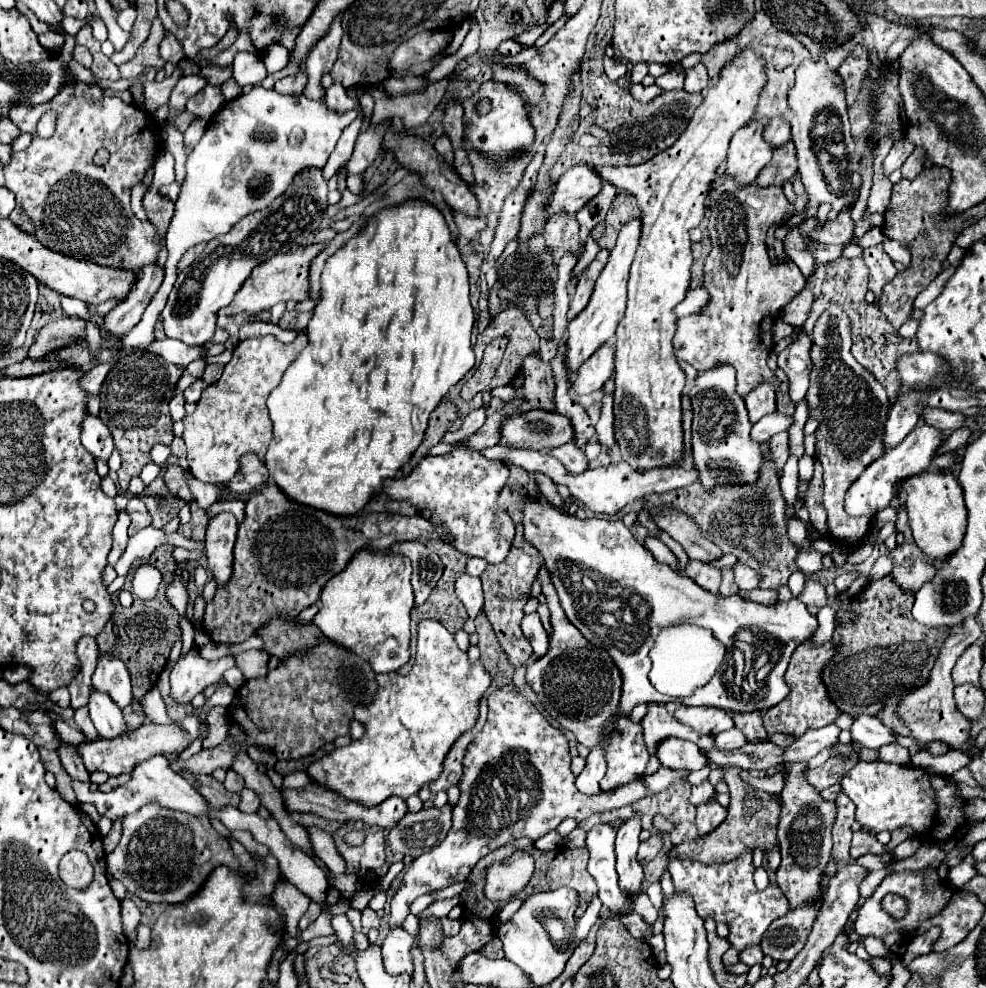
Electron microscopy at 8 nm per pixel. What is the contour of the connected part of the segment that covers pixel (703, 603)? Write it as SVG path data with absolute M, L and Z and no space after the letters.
M530 496L526 502L524 536L542 554L568 620L588 642L604 648L620 668L624 678L620 710L632 712L636 704L675 701L652 686L648 678L648 650L650 628L666 628L682 622L710 628L728 650L712 682L696 688L688 698L678 698L677 703L706 704L730 712L756 712L776 706L789 694L784 672L792 650L818 628L818 620L808 614L798 598L764 606L744 600L738 594L724 598L706 592L668 564L656 562L622 520L580 520L546 504L542 496Z

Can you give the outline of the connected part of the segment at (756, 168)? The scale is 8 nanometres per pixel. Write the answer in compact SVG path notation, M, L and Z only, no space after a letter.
M754 120L746 128L738 130L730 142L724 172L734 180L738 188L752 184L758 172L764 168L764 164L772 158L774 148L764 144L762 132L764 124Z

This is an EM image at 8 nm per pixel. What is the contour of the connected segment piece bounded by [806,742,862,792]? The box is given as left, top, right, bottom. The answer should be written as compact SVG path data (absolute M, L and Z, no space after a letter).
M852 742L852 756L850 758L842 758L842 756L834 756L834 758L828 758L822 766L818 768L810 768L806 772L806 778L810 784L816 786L818 792L822 792L824 788L840 782L840 778L852 768L858 764L860 760L860 744Z

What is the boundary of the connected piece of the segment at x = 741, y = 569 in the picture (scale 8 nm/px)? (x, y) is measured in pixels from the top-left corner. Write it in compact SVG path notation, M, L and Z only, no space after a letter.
M736 564L734 566L734 576L736 576L736 584L738 584L738 588L742 592L748 592L748 590L758 588L760 576L754 570L750 570L748 566L744 566L744 564Z

